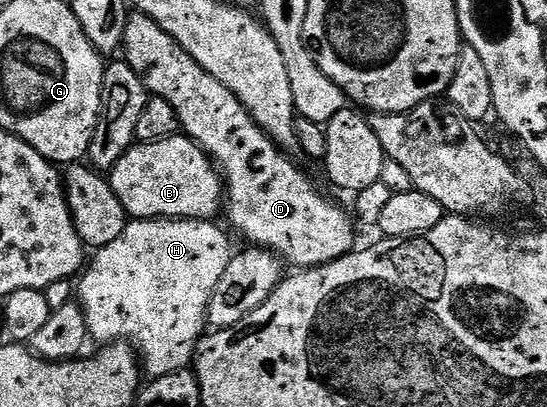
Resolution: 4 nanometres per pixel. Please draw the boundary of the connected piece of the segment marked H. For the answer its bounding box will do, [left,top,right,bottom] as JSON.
[76,219,232,378]

